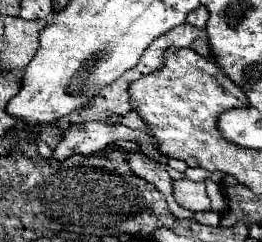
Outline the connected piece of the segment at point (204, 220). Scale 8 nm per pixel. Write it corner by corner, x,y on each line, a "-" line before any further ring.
196,212
194,214
194,220
198,220
200,224
206,224
206,226
218,226
218,222
220,222
220,214
216,214
216,212

